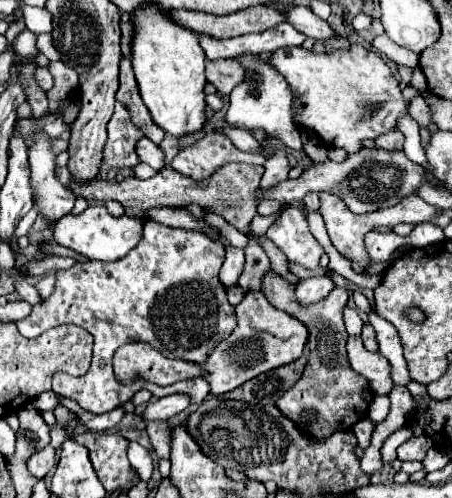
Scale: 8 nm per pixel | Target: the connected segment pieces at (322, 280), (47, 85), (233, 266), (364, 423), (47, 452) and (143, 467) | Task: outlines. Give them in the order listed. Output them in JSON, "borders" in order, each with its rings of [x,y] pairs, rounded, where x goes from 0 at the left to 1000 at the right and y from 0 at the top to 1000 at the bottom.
{"borders":[[[[697,552],[657,572],[657,604],[666,612],[684,612],[688,604],[710,604],[732,580],[741,576],[737,560],[728,552]]],[[[91,135],[91,139],[82,139],[82,167],[86,167],[86,175],[95,179],[95,183],[108,183],[113,175],[117,175],[117,155],[113,155],[113,147],[108,147],[108,139],[104,135]]],[[[502,492],[502,516],[498,516],[498,528],[489,536],[485,564],[498,576],[524,572],[524,560],[529,560],[533,548],[538,548],[538,500],[524,500],[524,496]]],[[[799,841],[799,845],[781,857],[781,869],[785,869],[785,878],[790,878],[799,902],[812,902],[812,898],[816,898],[821,873],[825,871],[825,857],[830,857],[830,853],[825,853],[816,841]]],[[[104,894],[100,902],[73,910],[60,926],[60,942],[69,954],[77,954],[82,962],[95,962],[122,934],[122,902],[113,894]]],[[[290,890],[285,894],[285,926],[290,926],[290,938],[299,942],[299,950],[327,968],[336,956],[338,946],[338,922],[334,922],[334,910],[308,894],[308,890]]]]}

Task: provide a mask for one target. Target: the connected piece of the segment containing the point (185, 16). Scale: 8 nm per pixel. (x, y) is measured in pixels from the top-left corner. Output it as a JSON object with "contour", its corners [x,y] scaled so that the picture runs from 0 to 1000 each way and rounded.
{"contour":[[[560,14],[538,18],[515,30],[462,30],[445,22],[409,22],[409,18],[365,18],[369,34],[383,38],[392,50],[423,58],[427,66],[449,66],[480,78],[511,78],[524,70],[546,66],[577,66],[631,42],[631,26],[604,14]]]}

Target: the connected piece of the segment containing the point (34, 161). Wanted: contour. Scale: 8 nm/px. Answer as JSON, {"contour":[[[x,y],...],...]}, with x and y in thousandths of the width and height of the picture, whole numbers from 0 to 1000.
{"contour":[[[73,267],[77,291],[64,299],[69,331],[69,371],[77,400],[86,408],[86,428],[95,428],[117,452],[117,444],[148,432],[166,412],[166,392],[139,376],[122,351],[122,311],[108,299],[113,275],[104,267]]]}

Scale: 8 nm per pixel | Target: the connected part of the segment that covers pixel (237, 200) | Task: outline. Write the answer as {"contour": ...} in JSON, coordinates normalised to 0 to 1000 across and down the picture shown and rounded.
{"contour":[[[502,327],[480,347],[471,347],[454,363],[431,363],[383,335],[361,335],[343,355],[334,359],[303,359],[303,355],[281,355],[268,367],[263,363],[228,363],[215,359],[206,371],[179,371],[170,380],[170,396],[188,396],[192,404],[263,404],[281,432],[290,436],[321,436],[321,424],[334,416],[414,416],[423,408],[440,416],[462,416],[489,436],[498,436],[511,452],[520,452],[533,468],[555,476],[555,440],[564,436],[564,416],[569,400],[555,392],[573,376],[577,351],[586,335],[582,331],[551,331],[551,327]]]}

